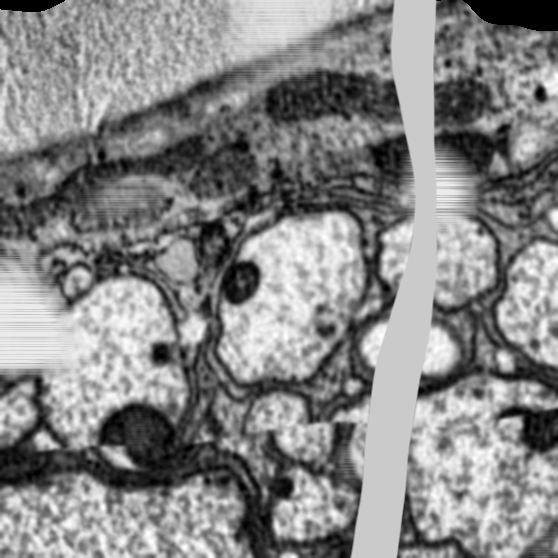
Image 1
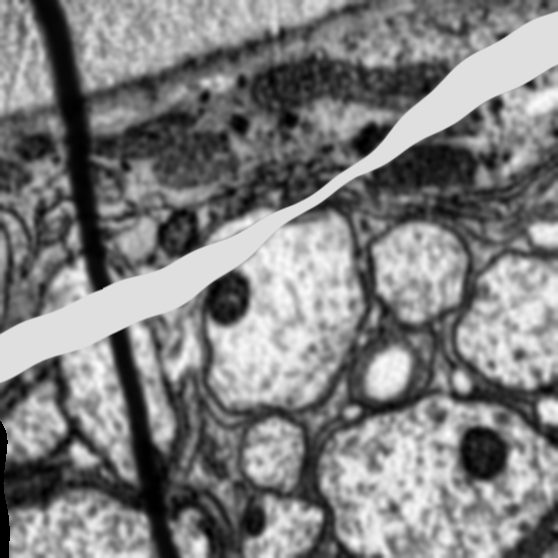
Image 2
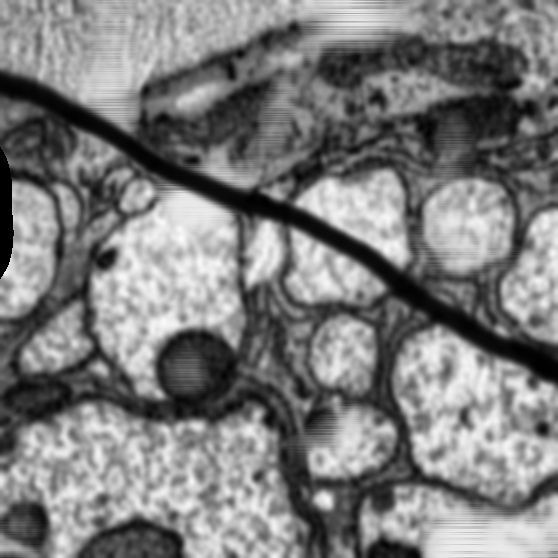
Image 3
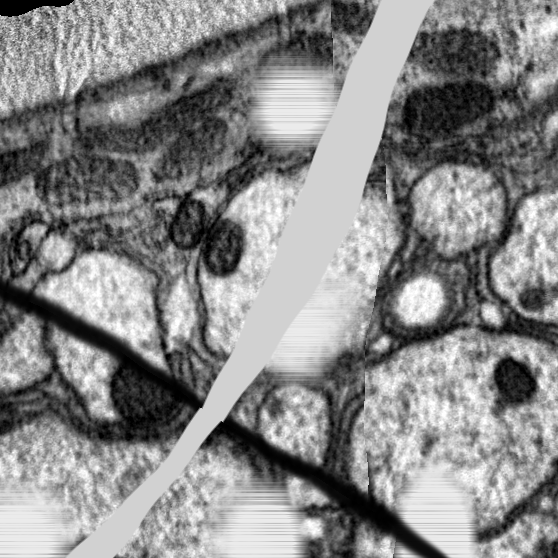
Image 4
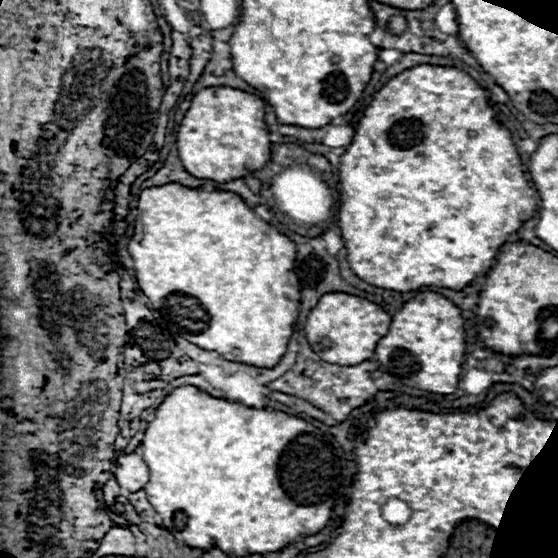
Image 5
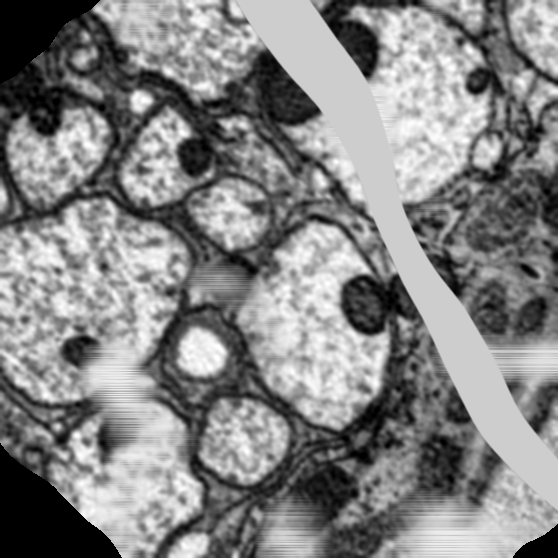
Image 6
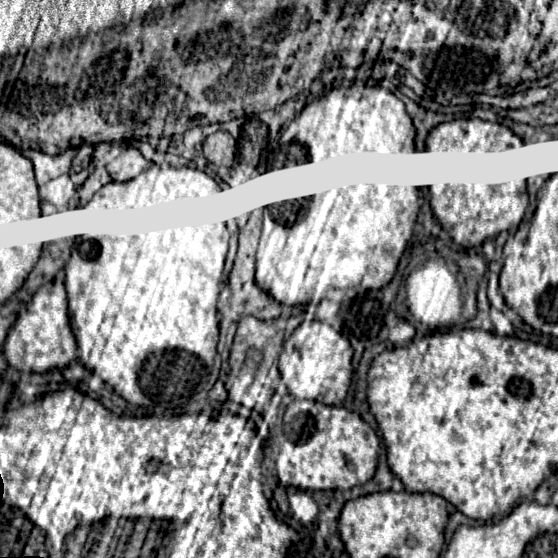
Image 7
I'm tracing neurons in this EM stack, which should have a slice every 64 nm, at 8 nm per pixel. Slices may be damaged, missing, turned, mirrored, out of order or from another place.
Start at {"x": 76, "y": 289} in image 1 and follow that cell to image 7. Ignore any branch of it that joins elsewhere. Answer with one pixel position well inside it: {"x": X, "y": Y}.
{"x": 128, "y": 164}

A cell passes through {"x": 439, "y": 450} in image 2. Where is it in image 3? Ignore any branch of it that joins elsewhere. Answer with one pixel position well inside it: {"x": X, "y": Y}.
{"x": 501, "y": 397}

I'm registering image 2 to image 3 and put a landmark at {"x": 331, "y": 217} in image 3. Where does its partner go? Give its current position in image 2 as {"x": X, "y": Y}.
{"x": 278, "y": 257}

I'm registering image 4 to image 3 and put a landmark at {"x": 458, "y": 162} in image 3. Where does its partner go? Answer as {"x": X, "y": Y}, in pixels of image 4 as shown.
{"x": 440, "y": 152}

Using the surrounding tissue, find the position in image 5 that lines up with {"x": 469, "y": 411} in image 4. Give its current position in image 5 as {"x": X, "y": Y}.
{"x": 421, "y": 185}

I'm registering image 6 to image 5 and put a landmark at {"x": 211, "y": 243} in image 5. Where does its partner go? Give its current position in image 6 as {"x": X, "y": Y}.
{"x": 305, "y": 349}

